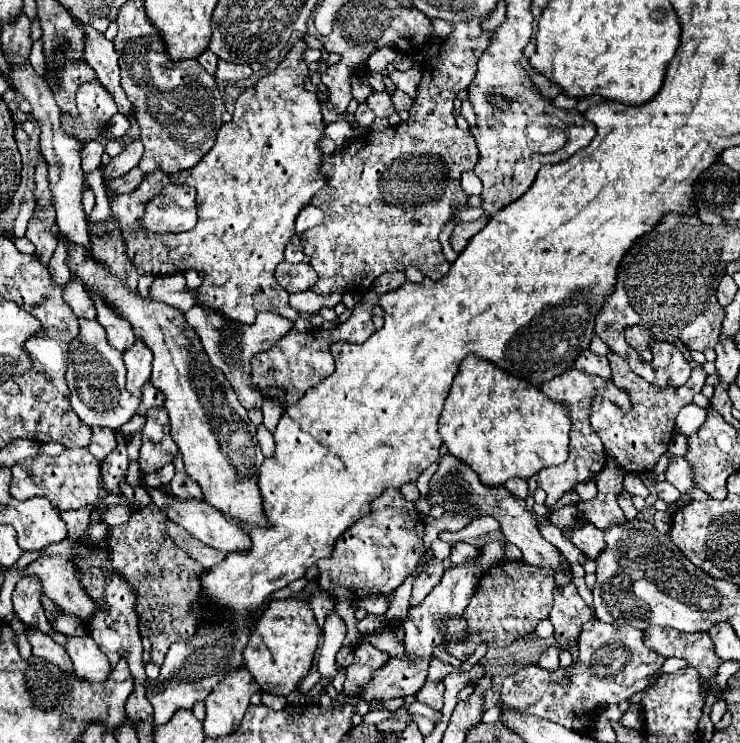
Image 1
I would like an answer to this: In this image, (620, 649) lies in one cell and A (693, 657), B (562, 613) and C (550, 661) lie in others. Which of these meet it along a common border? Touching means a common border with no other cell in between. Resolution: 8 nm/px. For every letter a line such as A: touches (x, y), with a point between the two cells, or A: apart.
A: touches (649, 649)
B: touches (581, 629)
C: touches (546, 668)

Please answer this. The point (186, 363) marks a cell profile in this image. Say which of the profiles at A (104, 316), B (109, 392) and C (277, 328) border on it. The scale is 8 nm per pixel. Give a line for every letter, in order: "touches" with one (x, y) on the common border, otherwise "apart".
A: touches (116, 315)
B: apart
C: touches (213, 364)

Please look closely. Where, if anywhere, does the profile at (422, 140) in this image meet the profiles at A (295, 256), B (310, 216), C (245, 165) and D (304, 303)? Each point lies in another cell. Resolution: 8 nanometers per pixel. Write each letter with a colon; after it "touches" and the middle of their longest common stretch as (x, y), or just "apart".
A: touches (301, 245)
B: touches (318, 224)
C: touches (324, 175)
D: touches (326, 295)

